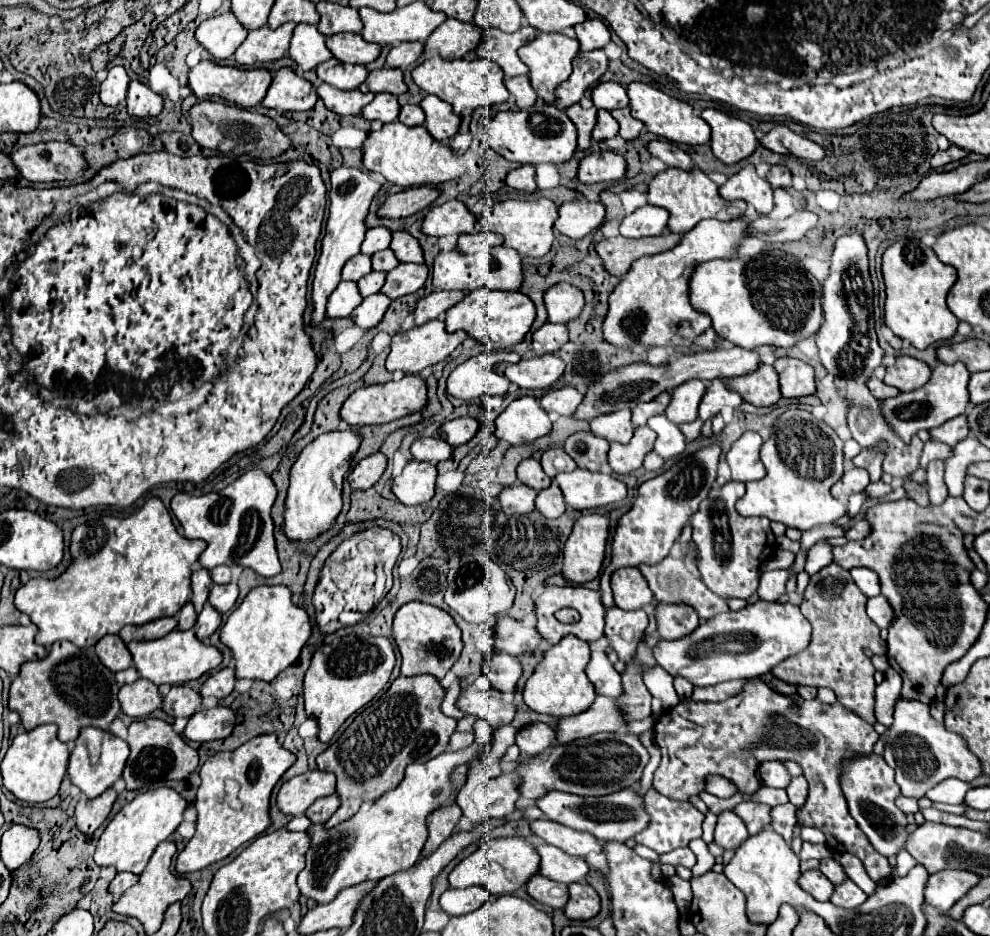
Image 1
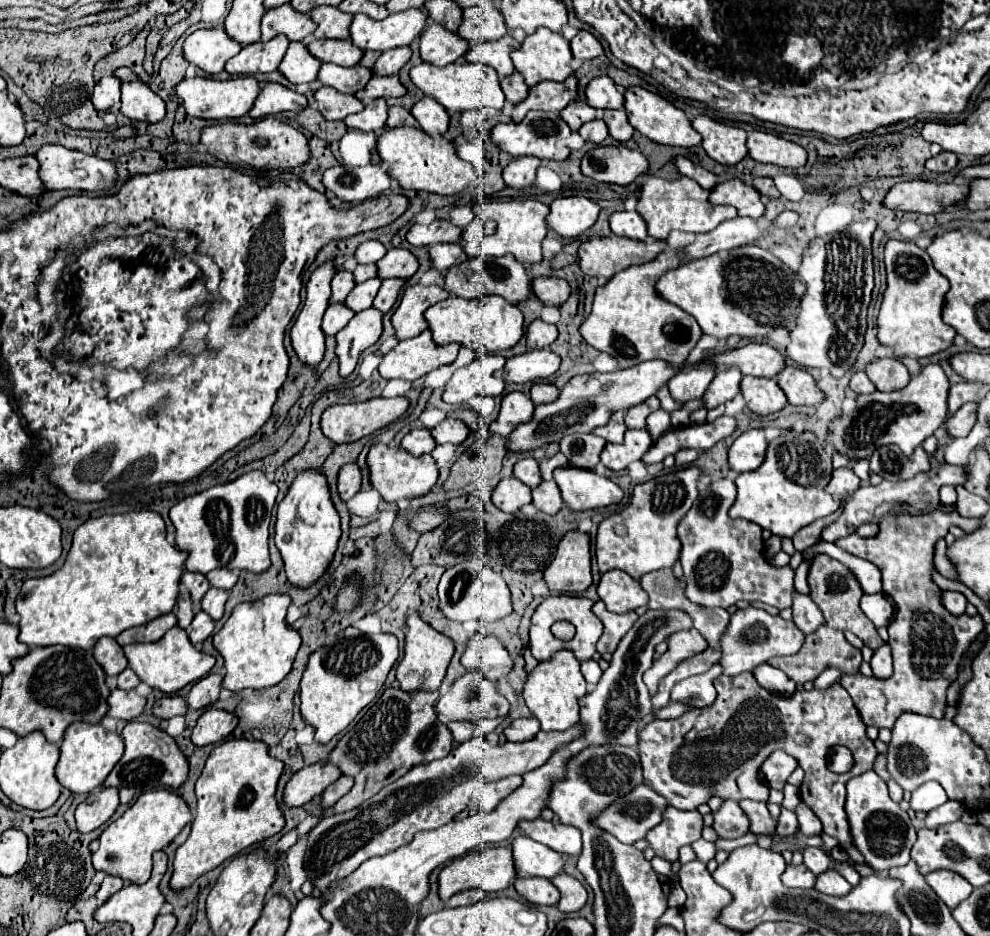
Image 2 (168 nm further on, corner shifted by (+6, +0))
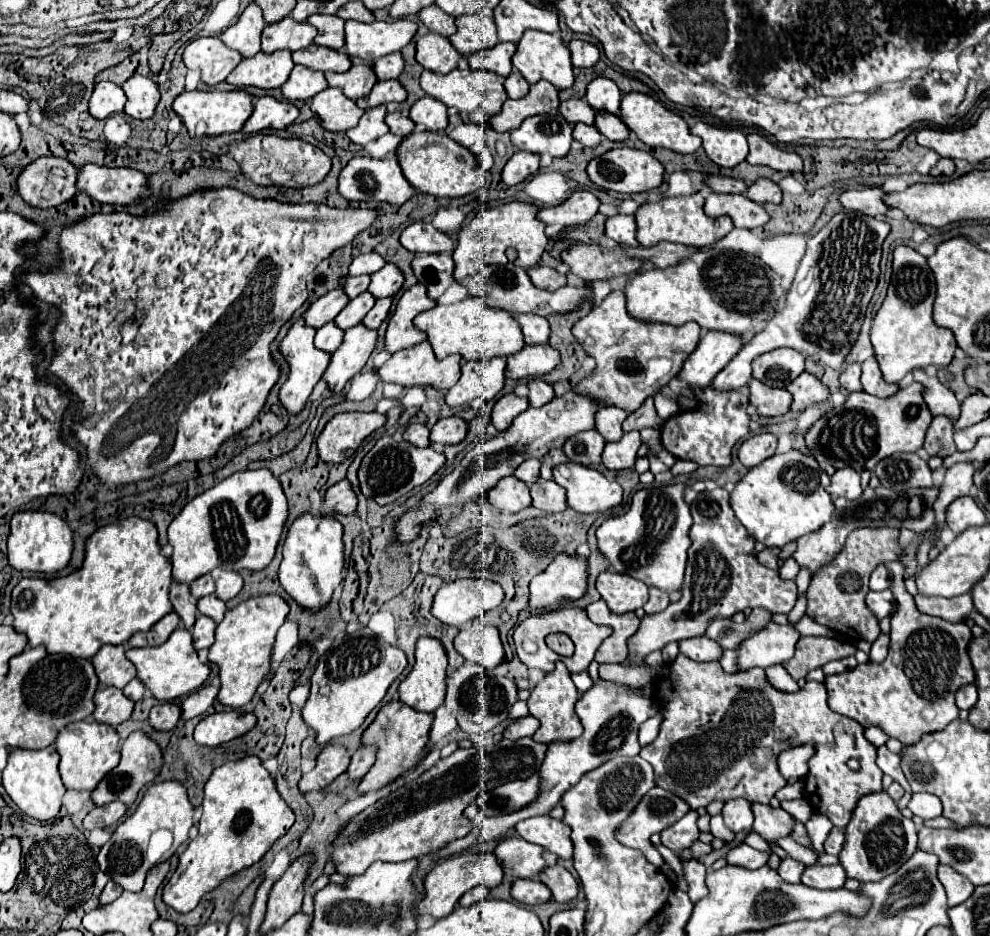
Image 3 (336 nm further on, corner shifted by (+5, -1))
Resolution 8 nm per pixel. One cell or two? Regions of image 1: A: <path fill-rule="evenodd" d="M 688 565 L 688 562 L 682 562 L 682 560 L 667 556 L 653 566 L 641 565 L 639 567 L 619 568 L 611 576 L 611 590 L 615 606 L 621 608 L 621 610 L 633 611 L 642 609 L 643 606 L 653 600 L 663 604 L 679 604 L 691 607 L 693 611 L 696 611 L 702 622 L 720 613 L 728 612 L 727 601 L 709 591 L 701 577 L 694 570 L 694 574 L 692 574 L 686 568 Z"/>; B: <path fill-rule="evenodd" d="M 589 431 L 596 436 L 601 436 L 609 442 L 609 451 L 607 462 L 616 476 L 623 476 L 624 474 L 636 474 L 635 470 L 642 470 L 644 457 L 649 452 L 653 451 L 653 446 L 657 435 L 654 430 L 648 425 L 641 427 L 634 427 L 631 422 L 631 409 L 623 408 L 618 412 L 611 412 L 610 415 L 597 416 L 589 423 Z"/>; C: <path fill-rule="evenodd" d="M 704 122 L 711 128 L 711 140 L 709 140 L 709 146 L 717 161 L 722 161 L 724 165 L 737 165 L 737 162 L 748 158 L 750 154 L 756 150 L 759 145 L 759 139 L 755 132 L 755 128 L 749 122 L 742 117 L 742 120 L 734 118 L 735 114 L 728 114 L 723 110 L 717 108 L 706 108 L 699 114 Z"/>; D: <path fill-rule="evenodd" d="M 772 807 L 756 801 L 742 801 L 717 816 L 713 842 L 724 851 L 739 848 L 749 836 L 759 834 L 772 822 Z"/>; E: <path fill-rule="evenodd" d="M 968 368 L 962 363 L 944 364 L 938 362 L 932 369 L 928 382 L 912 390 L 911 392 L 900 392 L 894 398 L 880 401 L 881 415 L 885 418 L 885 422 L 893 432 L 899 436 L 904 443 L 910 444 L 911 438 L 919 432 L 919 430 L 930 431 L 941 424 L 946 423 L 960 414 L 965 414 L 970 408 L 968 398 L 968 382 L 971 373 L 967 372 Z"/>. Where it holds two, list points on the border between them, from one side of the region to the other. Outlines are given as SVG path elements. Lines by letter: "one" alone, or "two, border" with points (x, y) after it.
A: two, border (639, 567), (639, 572), (652, 592), (654, 599)
B: two, border (635, 427), (627, 443), (619, 441), (611, 441), (609, 443)
C: one
D: two, border (733, 809), (745, 825), (749, 835)
E: one

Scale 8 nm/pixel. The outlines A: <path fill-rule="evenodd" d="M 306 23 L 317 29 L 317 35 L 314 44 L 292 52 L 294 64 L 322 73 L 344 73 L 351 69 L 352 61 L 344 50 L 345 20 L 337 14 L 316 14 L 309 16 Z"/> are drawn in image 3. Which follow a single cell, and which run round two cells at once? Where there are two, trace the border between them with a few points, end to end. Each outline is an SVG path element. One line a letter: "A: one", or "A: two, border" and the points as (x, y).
A: two, border (314, 44), (320, 44), (335, 50), (343, 50)

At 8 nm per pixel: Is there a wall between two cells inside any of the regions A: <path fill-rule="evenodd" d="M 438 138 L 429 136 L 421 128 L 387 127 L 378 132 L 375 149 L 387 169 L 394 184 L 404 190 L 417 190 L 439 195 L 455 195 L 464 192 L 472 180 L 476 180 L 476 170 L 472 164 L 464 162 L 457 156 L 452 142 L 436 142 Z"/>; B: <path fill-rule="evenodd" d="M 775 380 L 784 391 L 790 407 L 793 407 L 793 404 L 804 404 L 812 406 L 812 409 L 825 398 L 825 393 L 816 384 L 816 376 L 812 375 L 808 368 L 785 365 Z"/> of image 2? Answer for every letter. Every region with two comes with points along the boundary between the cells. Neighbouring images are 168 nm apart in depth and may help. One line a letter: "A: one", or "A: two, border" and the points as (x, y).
A: one
B: one

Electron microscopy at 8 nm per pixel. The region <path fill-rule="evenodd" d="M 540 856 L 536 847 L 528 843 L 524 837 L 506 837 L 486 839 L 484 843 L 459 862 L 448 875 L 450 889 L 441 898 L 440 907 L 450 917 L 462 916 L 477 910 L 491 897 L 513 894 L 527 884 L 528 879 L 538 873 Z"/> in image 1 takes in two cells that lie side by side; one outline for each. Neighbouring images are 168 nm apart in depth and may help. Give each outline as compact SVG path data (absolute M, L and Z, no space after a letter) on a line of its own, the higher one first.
M506 837L486 839L484 843L459 862L448 875L450 889L462 889L470 886L481 886L488 890L491 897L513 894L527 884L528 879L538 873L540 856L536 847L528 843L524 837Z
M470 886L462 889L448 889L441 898L440 907L450 917L462 916L477 910L490 900L490 893L484 887Z

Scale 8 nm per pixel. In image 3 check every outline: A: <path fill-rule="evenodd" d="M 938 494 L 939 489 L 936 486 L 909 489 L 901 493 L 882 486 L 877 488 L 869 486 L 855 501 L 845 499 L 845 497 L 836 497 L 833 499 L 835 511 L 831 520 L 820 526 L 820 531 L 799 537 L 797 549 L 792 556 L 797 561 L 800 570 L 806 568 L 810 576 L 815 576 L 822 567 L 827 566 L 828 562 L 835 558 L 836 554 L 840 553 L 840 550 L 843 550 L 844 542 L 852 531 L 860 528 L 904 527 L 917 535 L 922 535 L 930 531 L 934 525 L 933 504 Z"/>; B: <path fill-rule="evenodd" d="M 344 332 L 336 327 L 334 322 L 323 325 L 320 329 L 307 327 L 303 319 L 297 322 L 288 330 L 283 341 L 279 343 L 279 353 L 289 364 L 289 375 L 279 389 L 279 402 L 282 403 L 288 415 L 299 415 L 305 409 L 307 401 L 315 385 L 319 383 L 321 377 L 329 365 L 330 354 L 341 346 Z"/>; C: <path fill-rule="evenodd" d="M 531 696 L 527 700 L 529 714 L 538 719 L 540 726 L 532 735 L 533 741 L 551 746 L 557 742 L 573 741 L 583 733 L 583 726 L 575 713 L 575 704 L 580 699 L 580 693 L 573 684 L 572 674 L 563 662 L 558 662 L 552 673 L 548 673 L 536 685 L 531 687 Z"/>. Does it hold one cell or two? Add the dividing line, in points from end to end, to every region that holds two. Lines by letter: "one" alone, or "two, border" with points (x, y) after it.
A: one
B: two, border (316, 330), (313, 343), (329, 354)
C: one

